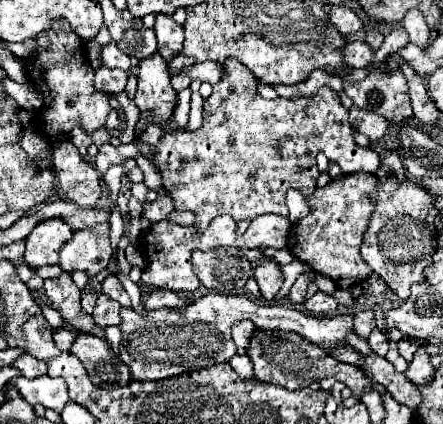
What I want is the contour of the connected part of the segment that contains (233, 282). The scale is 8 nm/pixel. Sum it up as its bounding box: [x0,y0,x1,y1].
[192,248,252,292]

